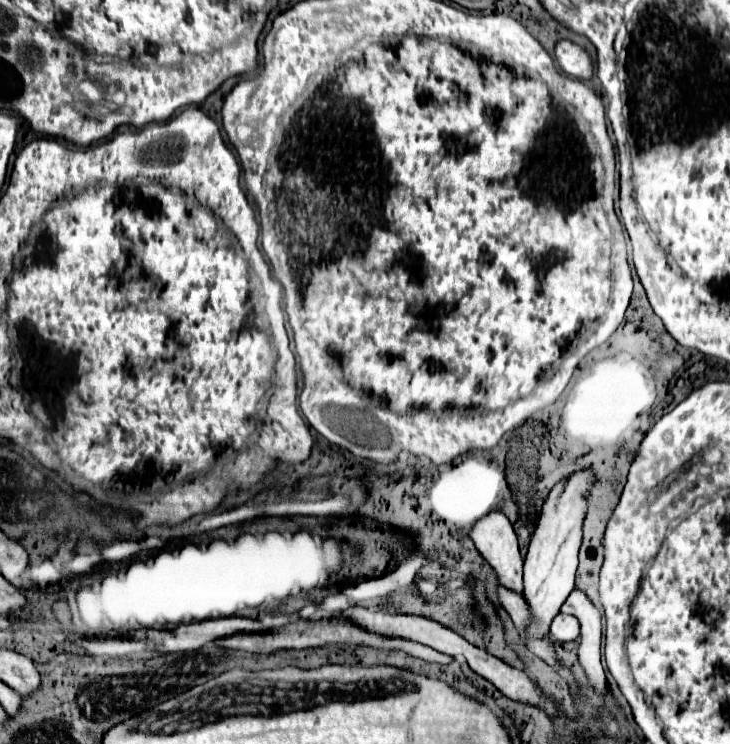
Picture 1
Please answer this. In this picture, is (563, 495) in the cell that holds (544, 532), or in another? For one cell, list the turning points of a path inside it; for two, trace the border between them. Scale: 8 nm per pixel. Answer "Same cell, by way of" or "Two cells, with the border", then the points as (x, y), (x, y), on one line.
Same cell, by way of (562, 514)

